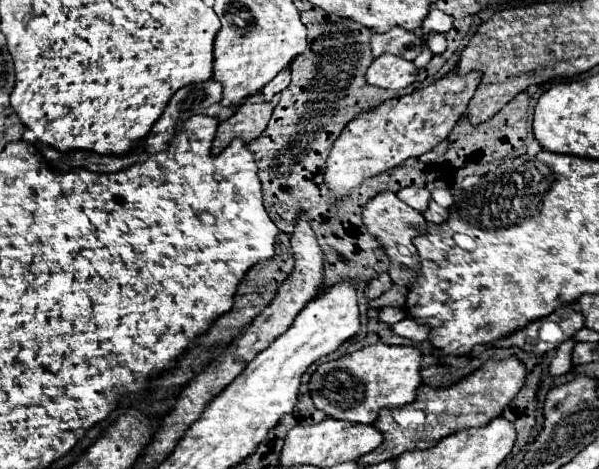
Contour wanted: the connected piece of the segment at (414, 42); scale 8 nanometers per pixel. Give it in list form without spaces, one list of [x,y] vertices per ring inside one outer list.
[[[392,28],[390,32],[384,34],[374,32],[370,46],[374,56],[388,52],[404,60],[414,60],[422,52],[422,40],[414,32],[406,32],[404,28]]]

